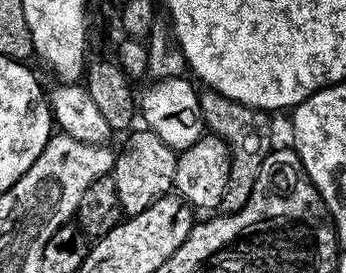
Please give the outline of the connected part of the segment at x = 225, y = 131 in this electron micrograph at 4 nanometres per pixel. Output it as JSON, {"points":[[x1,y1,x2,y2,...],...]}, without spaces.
{"points":[[207,87,201,88,199,94,207,132,221,137,230,155,230,179,226,183,220,205,225,214,237,213,250,199,250,191,254,191,254,179,258,179,258,171,262,171,262,159,266,159,266,155,274,148,269,114,263,109,238,103]]}

